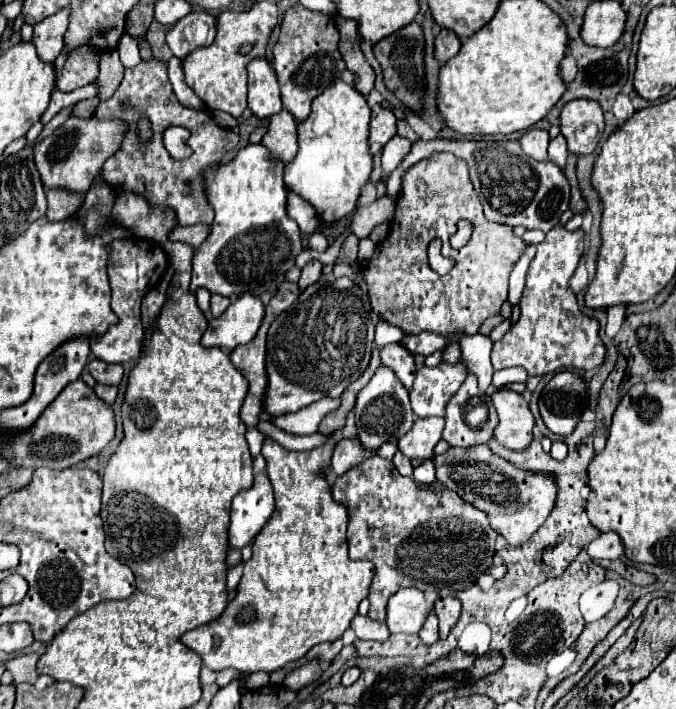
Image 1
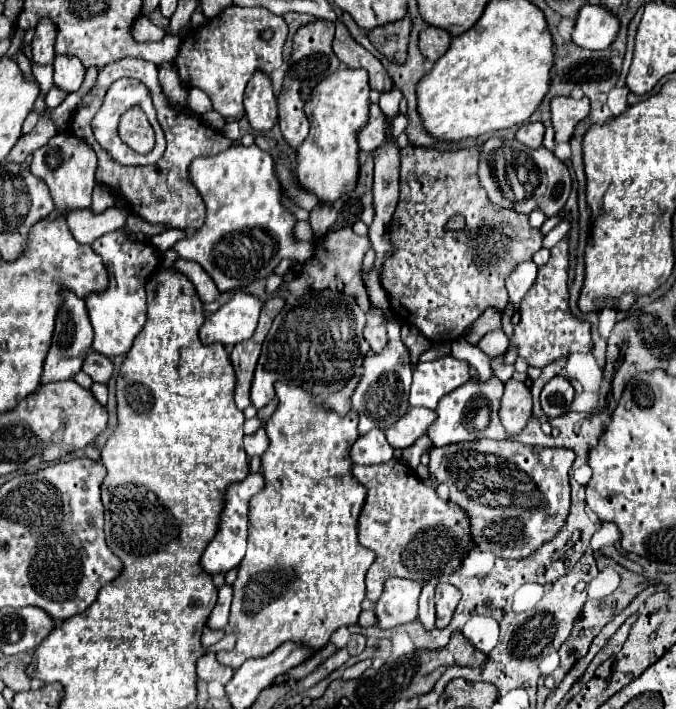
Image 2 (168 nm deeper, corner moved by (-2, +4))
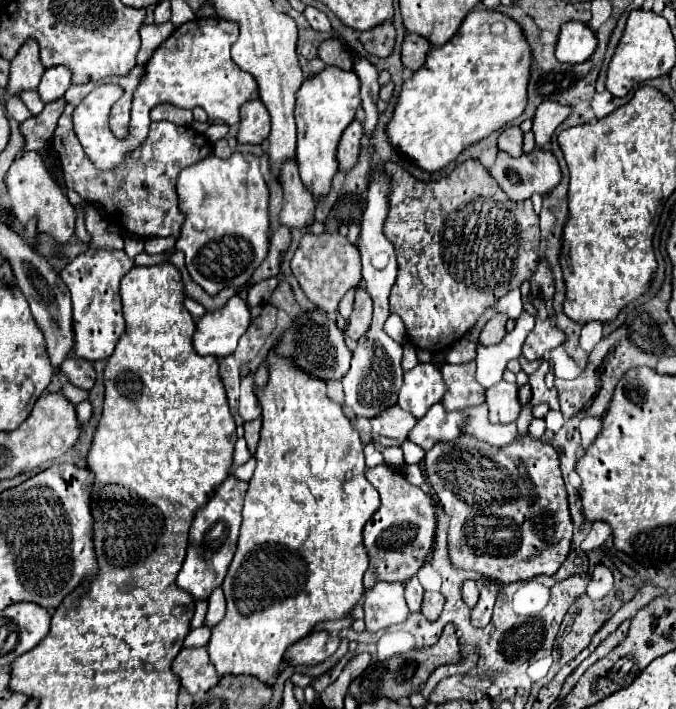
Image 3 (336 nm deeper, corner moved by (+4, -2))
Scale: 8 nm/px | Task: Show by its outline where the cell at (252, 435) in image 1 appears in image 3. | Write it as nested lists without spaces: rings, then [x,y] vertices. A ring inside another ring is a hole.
[[[239,438],[239,440],[237,440],[233,458],[235,458],[235,466],[239,466],[239,464],[245,464],[245,462],[251,458],[251,454],[249,454],[249,448],[247,448],[247,442],[245,442],[245,438]]]

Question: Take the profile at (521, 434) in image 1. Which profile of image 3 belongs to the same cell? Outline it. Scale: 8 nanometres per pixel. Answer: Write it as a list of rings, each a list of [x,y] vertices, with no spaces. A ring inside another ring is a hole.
[[[499,382],[485,390],[485,400],[489,404],[489,422],[493,424],[509,424],[519,418],[521,402],[517,398],[517,384]]]

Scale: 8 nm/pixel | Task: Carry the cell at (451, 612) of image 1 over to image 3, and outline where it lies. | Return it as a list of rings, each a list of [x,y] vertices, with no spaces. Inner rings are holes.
[[[425,592],[421,614],[423,614],[427,620],[433,622],[433,620],[439,618],[443,606],[445,606],[445,596],[443,596],[441,592]]]

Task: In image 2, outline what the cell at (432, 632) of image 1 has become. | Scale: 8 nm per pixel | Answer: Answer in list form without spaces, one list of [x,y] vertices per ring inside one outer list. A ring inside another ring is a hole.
[[[425,582],[423,590],[421,590],[421,596],[419,596],[419,620],[423,622],[423,626],[427,630],[431,630],[431,626],[435,626],[433,592],[435,592],[435,584],[433,582]]]

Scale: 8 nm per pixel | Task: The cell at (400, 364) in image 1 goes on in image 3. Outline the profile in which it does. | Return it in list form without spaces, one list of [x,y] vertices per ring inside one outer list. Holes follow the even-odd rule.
[[[361,282],[359,290],[357,290],[357,296],[355,296],[355,310],[351,314],[351,320],[347,324],[347,330],[345,334],[351,338],[351,340],[359,340],[361,336],[365,336],[365,332],[369,332],[369,324],[371,324],[371,298]]]

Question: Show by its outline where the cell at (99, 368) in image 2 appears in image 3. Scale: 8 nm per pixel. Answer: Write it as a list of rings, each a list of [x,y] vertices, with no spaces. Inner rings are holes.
[[[71,356],[71,358],[67,358],[67,360],[63,362],[61,374],[63,374],[71,384],[75,384],[75,386],[79,386],[79,388],[83,388],[83,390],[91,390],[93,384],[95,384],[95,378],[97,378],[93,364],[87,362],[87,360],[81,360],[81,358],[77,358],[77,356]]]

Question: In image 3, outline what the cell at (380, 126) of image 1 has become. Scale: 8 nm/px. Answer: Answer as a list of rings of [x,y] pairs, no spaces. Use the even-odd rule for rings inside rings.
[[[353,120],[345,128],[339,148],[337,148],[337,158],[339,158],[341,170],[349,170],[355,166],[355,162],[359,158],[359,150],[361,150],[361,138],[363,138],[363,122]]]

